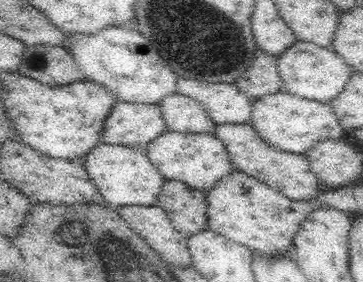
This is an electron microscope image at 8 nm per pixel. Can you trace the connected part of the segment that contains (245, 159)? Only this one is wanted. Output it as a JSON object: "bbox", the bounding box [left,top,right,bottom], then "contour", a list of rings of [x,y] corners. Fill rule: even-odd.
{"bbox":[213,123,324,201],"contour":[[[250,123],[243,125],[216,125],[213,134],[223,140],[225,149],[233,167],[239,172],[249,175],[256,181],[280,191],[293,201],[314,201],[324,191],[319,187],[320,181],[311,170],[307,156],[287,153],[269,145]]]}

